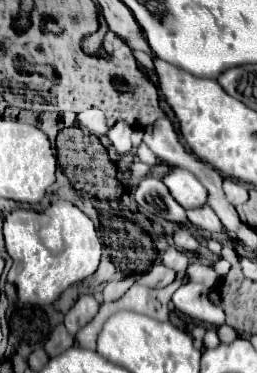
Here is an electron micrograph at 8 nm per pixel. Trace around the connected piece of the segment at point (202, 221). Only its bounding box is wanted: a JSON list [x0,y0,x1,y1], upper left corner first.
[187,204,223,232]

